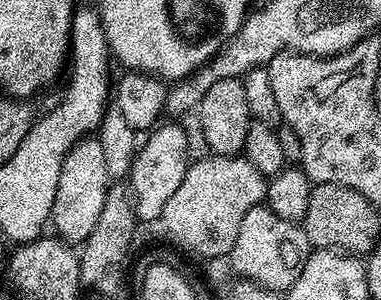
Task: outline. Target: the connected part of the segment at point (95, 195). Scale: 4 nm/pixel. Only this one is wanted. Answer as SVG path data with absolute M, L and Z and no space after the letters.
M84 138L68 151L57 179L53 213L53 226L64 241L79 246L93 233L94 222L101 215L105 189L109 177L105 170L105 158L101 158L101 142L98 138Z

